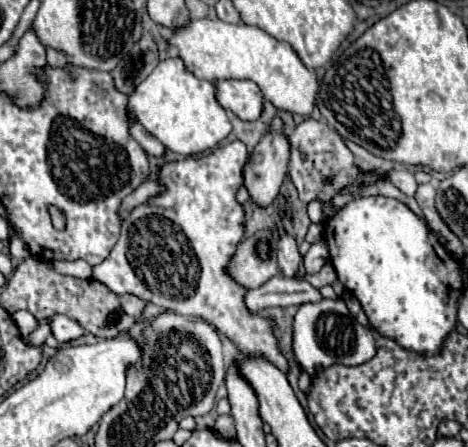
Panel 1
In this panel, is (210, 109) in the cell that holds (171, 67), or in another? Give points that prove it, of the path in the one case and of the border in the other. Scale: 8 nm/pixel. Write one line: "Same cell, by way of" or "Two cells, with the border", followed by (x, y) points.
Same cell, by way of (192, 104), (210, 110)

